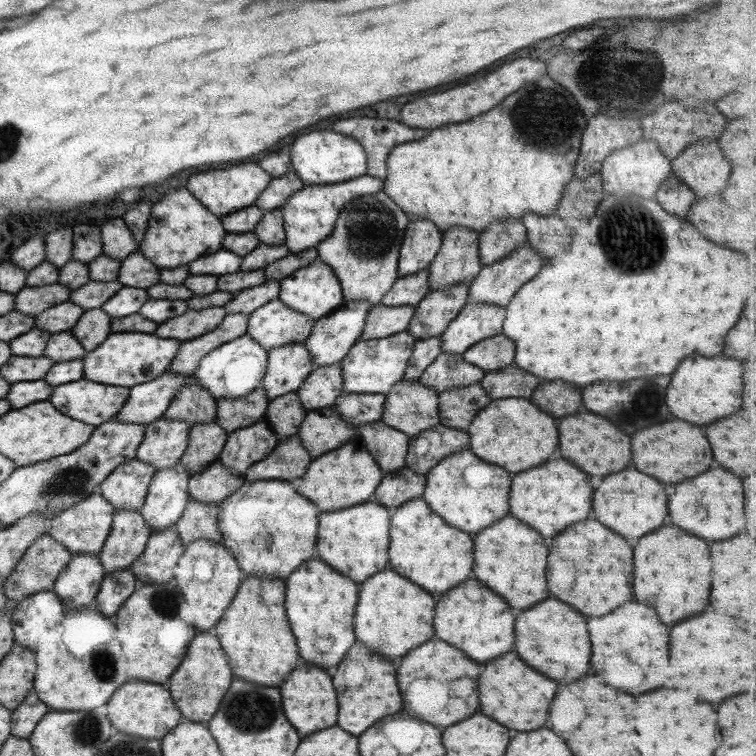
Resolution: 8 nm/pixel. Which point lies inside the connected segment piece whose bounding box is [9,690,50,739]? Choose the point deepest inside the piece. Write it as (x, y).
(24, 717)

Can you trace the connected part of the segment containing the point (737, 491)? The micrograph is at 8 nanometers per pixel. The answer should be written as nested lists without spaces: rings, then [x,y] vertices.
[[[707,470],[695,478],[689,478],[675,486],[673,494],[667,499],[667,520],[675,526],[687,530],[689,534],[705,540],[717,542],[735,536],[743,528],[743,496],[741,480],[725,470]]]

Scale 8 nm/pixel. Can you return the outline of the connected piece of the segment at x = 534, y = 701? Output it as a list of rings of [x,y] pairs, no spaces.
[[[507,652],[495,660],[489,660],[477,680],[479,710],[485,716],[493,718],[495,722],[501,722],[501,726],[513,728],[517,732],[535,730],[543,726],[543,722],[547,720],[547,710],[555,696],[555,690],[557,690],[557,684],[553,680],[525,666],[525,662],[521,662],[515,652]]]

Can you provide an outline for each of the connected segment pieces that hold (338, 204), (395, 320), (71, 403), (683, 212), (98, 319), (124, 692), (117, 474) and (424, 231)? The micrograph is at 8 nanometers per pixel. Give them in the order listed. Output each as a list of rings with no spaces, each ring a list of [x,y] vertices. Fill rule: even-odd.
[[[367,174],[341,183],[322,186],[303,186],[302,190],[293,193],[281,210],[283,230],[285,232],[284,244],[291,254],[303,252],[307,248],[317,246],[323,238],[327,238],[335,224],[338,212],[346,202],[356,196],[363,196],[382,191],[383,180],[371,178]]]
[[[373,305],[369,308],[358,340],[385,338],[407,329],[414,306]]]
[[[81,378],[52,388],[48,402],[63,416],[96,427],[113,420],[128,395],[129,388],[96,384]]]
[[[673,172],[659,185],[654,200],[667,213],[677,218],[686,218],[689,207],[695,202],[691,189]]]
[[[101,308],[87,309],[82,312],[75,325],[69,332],[88,353],[99,346],[110,332],[112,332],[112,319]]]
[[[129,678],[125,684],[117,687],[109,702],[101,709],[111,722],[115,732],[135,734],[141,738],[159,738],[181,722],[182,715],[175,706],[169,691],[153,682],[139,682]]]
[[[131,459],[115,467],[96,487],[96,491],[115,511],[125,508],[137,512],[144,503],[147,487],[154,474],[151,465]]]
[[[415,219],[405,227],[398,252],[397,277],[427,269],[442,242],[442,232],[429,220]]]

